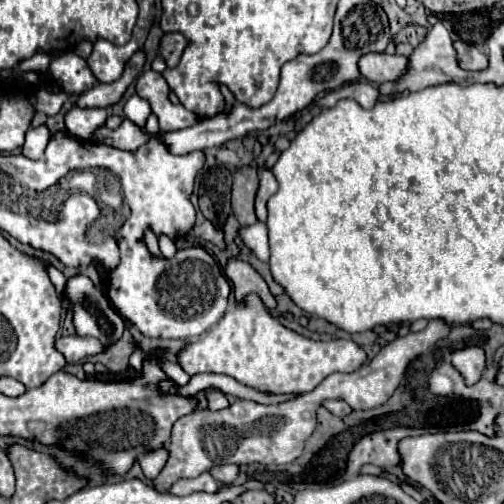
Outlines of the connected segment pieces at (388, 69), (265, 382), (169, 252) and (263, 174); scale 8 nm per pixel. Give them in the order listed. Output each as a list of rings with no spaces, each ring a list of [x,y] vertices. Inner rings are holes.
[[[368,52],[360,56],[358,68],[360,74],[376,84],[382,84],[386,80],[396,80],[400,72],[404,72],[404,64],[408,64],[406,56],[392,56],[386,52]]]
[[[256,294],[244,296],[232,312],[226,312],[204,336],[188,340],[178,354],[178,364],[190,376],[200,372],[226,374],[256,390],[274,394],[312,392],[326,376],[334,372],[354,372],[366,360],[366,352],[352,340],[316,342],[286,328],[268,312]]]
[[[160,234],[158,236],[158,244],[160,244],[160,252],[164,258],[172,258],[176,254],[176,246],[174,246],[174,240],[168,238],[166,234]]]
[[[260,170],[260,188],[256,192],[256,218],[260,222],[266,220],[266,202],[276,190],[278,190],[278,184],[276,184],[276,178],[272,176],[272,172]]]

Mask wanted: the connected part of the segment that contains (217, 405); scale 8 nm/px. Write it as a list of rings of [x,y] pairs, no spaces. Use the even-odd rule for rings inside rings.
[[[206,388],[204,390],[206,394],[206,400],[208,400],[208,408],[210,410],[222,410],[228,406],[228,400],[226,400],[226,394],[218,388]]]

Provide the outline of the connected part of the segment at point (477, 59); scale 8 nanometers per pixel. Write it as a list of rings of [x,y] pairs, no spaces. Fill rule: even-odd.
[[[458,39],[454,42],[454,48],[458,50],[458,64],[462,70],[484,70],[488,66],[486,54],[480,52],[476,46]]]

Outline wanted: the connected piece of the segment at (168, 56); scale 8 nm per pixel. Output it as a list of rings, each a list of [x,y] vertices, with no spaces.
[[[166,34],[160,42],[160,56],[169,68],[174,68],[180,62],[180,56],[184,48],[188,46],[188,40],[182,34]]]

